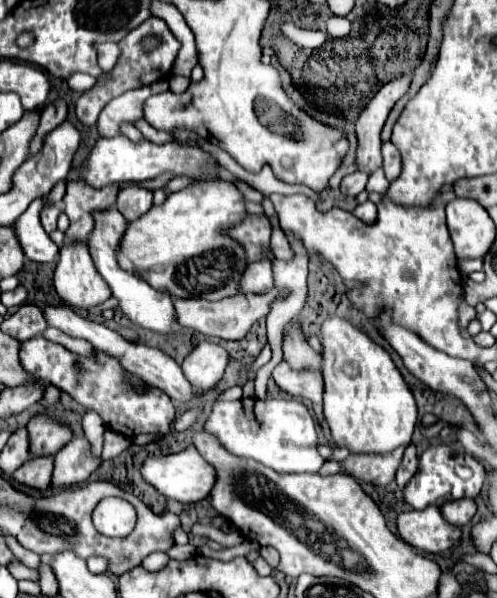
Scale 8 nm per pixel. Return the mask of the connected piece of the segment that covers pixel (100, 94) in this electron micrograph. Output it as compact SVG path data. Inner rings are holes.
M152 17L152 19L146 19L140 27L132 29L120 43L120 57L118 57L118 63L114 65L114 69L106 75L100 75L96 85L84 93L80 93L78 101L76 101L76 117L80 119L80 123L84 125L94 125L100 111L104 109L104 105L122 95L124 91L130 91L130 89L136 89L136 87L142 87L142 85L148 85L148 83L154 83L158 79L168 79L172 75L172 65L174 65L174 59L178 55L178 49L180 49L180 43L178 39L172 35L172 31L168 29L168 25L160 19L160 17ZM144 35L160 35L162 39L162 47L156 49L156 51L140 51L140 39Z

